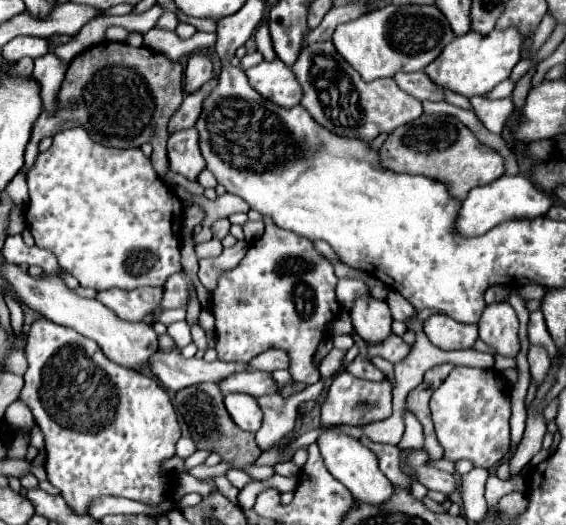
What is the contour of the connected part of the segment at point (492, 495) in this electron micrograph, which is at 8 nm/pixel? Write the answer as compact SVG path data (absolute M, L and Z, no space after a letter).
M494 464L489 469L489 477L485 485L485 499L488 507L494 507L505 495L512 492L526 492L526 481L524 478L517 478L517 481L503 481L492 470L497 466Z

